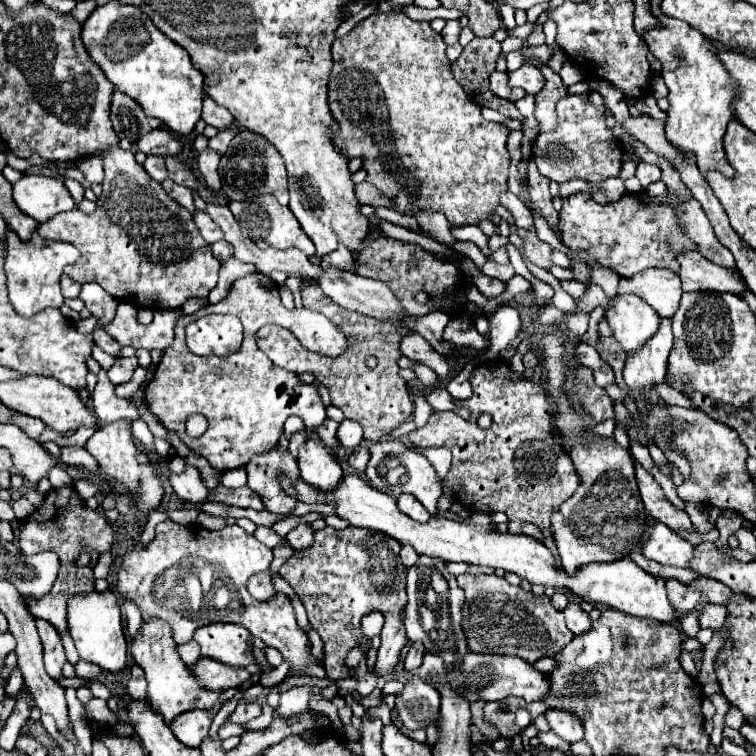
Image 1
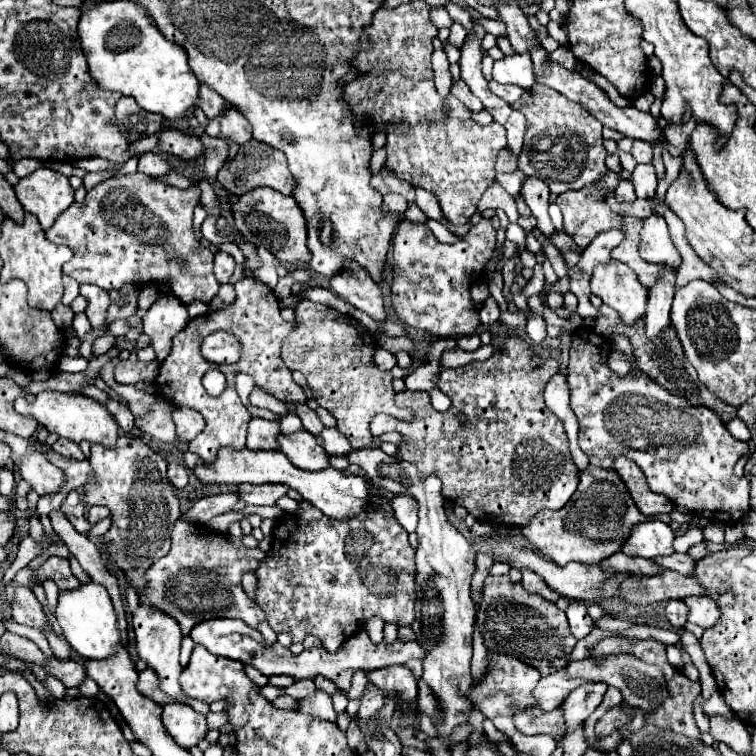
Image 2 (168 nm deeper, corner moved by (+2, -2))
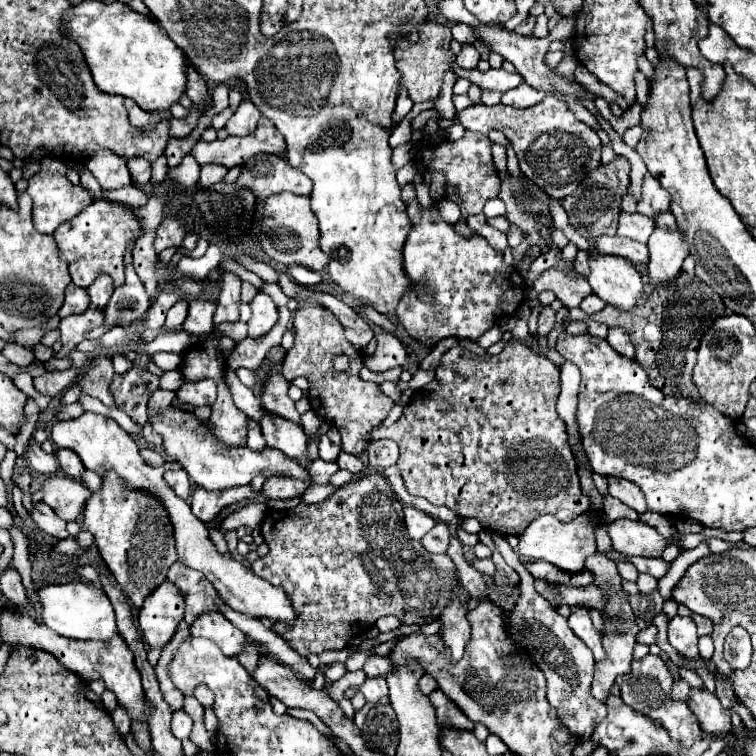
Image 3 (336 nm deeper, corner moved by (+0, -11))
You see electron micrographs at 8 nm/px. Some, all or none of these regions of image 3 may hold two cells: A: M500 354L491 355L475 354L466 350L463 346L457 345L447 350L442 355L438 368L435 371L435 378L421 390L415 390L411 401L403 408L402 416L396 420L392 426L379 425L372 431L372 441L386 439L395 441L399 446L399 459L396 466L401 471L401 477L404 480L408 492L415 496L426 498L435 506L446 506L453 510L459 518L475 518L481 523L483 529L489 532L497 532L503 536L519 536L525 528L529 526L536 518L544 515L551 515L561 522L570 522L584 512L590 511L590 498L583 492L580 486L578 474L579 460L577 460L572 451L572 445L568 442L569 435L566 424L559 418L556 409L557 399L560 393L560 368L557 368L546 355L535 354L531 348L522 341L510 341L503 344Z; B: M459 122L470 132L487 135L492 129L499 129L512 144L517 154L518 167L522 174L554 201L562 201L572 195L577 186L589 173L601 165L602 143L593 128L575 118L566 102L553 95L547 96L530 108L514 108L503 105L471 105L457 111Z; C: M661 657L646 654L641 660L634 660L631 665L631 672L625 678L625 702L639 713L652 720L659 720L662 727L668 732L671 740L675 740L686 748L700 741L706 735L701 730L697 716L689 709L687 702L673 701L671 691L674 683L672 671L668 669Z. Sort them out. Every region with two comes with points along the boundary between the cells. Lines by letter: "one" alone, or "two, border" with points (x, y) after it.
A: one
B: one
C: one

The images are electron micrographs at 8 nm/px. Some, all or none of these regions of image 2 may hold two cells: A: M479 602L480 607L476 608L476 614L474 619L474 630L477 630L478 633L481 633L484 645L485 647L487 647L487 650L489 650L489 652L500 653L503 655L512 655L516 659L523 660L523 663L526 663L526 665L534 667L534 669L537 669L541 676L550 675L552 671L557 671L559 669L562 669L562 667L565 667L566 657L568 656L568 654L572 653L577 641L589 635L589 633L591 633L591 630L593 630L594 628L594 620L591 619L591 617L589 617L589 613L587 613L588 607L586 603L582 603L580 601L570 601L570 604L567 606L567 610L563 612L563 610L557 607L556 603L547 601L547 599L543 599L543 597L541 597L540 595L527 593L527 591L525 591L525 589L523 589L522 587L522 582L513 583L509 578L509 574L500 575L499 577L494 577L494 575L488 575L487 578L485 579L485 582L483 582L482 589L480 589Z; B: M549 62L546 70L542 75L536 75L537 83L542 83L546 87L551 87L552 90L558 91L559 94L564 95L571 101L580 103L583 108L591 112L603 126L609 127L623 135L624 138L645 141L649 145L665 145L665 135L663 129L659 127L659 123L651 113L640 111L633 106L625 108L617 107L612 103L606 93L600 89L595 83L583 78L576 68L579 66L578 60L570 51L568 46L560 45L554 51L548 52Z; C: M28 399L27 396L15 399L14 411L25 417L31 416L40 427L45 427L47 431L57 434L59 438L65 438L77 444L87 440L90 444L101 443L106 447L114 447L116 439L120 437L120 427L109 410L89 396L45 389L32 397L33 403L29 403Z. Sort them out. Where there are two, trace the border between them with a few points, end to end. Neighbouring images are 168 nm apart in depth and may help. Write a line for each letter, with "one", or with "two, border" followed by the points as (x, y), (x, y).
A: two, border (565, 612), (570, 633), (578, 639)
B: two, border (549, 60), (551, 59), (565, 68), (575, 70)
C: one

